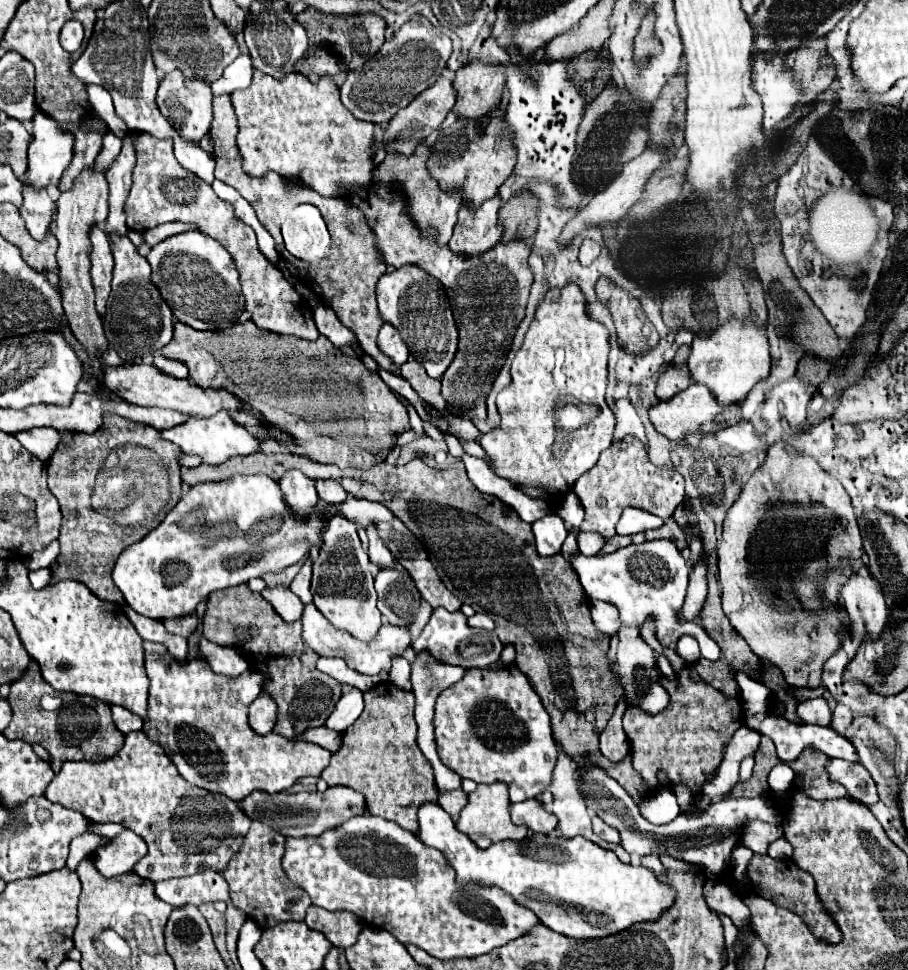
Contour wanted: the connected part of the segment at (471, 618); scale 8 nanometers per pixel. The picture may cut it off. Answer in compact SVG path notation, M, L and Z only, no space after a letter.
M463 604L460 611L468 618L468 624L474 628L481 628L492 631L495 627L491 617L486 613L475 613L474 609L468 604Z

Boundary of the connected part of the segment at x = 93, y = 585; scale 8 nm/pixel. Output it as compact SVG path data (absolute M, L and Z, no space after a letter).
M106 417L104 427L94 435L78 435L74 433L72 445L64 451L56 451L48 461L48 485L52 495L58 499L62 509L62 529L60 529L60 555L50 565L52 579L50 583L58 583L62 579L74 579L84 583L98 599L110 603L122 603L124 597L120 589L110 589L110 569L114 567L116 557L128 547L130 543L130 527L122 527L114 523L112 517L106 513L98 513L88 503L92 497L94 481L98 471L104 467L106 459L106 441L108 437L118 437L118 433L136 431L138 423L122 423L120 417Z

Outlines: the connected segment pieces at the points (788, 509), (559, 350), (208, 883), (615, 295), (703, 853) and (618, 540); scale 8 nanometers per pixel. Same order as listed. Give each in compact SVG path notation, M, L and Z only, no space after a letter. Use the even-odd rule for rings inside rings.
M784 441L768 449L764 463L742 485L738 499L726 513L722 539L716 547L722 609L750 649L762 661L776 665L792 687L820 687L822 665L840 647L842 635L848 631L848 615L832 611L828 599L824 599L822 611L806 611L792 599L790 585L810 561L826 557L828 545L846 545L848 541L854 541L848 549L850 563L860 561L860 529L844 487L824 473L814 457L796 453Z
M566 285L558 291L552 289L544 299L538 301L530 329L526 331L524 343L516 351L510 367L512 383L496 397L500 425L480 439L480 445L492 457L490 467L498 477L508 479L526 495L554 501L570 491L576 479L596 465L600 453L612 443L612 431L616 423L614 413L604 399L608 379L608 351L608 329L600 321L588 317L586 297L578 285ZM544 489L556 489L558 497L550 497Z
M206 869L188 877L168 879L154 883L154 893L158 899L166 901L172 907L184 907L188 903L214 903L214 901L228 901L228 883L218 871Z
M600 277L596 281L596 293L610 307L616 323L618 343L626 351L640 353L646 347L658 343L658 333L648 321L640 299L630 297L628 291L616 287L616 283L612 283L606 277Z
M598 767L586 769L586 773L580 775L580 781L590 783L588 787L592 787L590 791L582 789L582 797L588 805L588 809L592 809L610 827L620 831L622 847L630 855L648 855L648 853L662 855L662 853L668 853L674 859L682 859L682 861L704 867L704 873L708 879L714 879L728 869L730 853L738 843L740 825L744 821L762 819L768 823L780 823L780 813L776 811L776 807L772 807L772 803L768 799L764 799L764 797L754 797L754 799L740 797L740 799L722 799L718 803L712 803L710 809L706 813L700 813L700 815L696 815L696 811L682 813L674 821L670 821L668 825L652 825L640 815L638 805L632 801L632 797L614 779L610 779L602 769L598 769Z
M614 535L614 537L610 537L608 541L606 541L606 545L602 547L602 551L600 551L600 555L608 555L608 553L614 553L616 549L620 549L620 547L626 547L628 545L628 537L622 537L622 535Z

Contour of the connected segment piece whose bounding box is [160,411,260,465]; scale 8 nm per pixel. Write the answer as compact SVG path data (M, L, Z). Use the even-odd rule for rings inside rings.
M220 411L212 417L190 417L190 421L186 421L184 425L178 425L174 429L166 429L160 433L164 441L170 441L174 445L178 445L180 449L184 449L186 453L196 453L202 457L204 463L210 465L220 465L224 461L228 461L230 457L236 455L252 455L254 451L260 451L260 439L250 437L250 433L238 425L230 413Z

